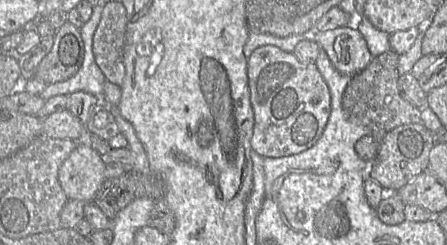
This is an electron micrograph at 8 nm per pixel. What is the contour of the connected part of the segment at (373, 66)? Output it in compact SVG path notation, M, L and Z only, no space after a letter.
M393 50L373 57L364 70L352 76L342 95L343 111L368 126L377 140L399 126L422 122L421 110L400 95L398 57Z

